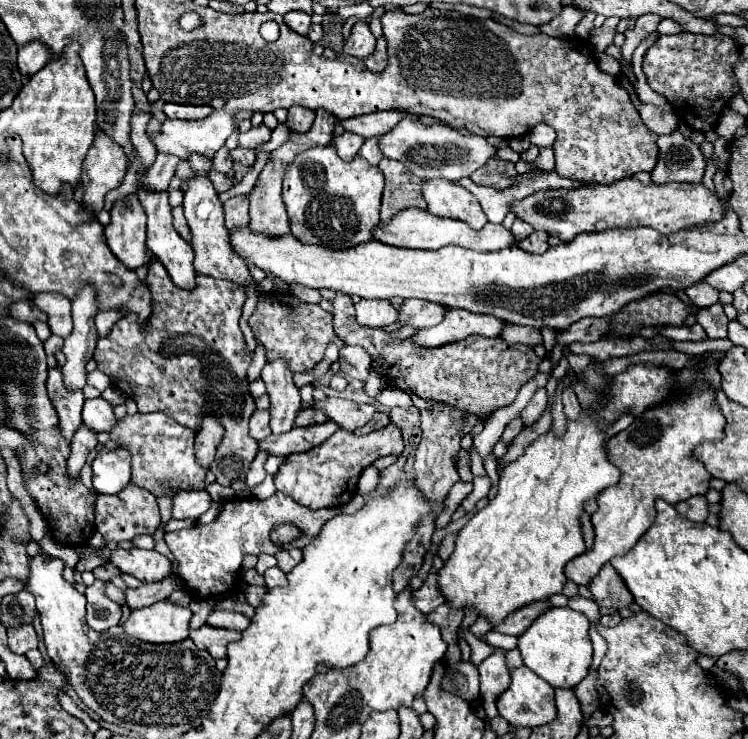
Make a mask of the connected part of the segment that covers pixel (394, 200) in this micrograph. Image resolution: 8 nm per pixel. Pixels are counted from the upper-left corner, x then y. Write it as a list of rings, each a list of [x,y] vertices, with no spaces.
[[[384,158],[380,164],[380,172],[386,178],[386,188],[382,196],[382,212],[380,218],[388,220],[396,212],[404,208],[426,208],[424,196],[420,194],[420,184],[424,180],[416,178],[402,162]]]

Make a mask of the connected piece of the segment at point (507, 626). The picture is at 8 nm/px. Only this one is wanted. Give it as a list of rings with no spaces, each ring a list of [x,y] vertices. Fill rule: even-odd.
[[[540,600],[534,602],[530,606],[524,606],[520,610],[516,610],[512,616],[508,616],[500,626],[496,626],[494,630],[502,632],[502,634],[512,634],[512,636],[520,636],[524,634],[524,630],[528,630],[528,626],[542,614],[542,610],[552,608],[550,600]]]

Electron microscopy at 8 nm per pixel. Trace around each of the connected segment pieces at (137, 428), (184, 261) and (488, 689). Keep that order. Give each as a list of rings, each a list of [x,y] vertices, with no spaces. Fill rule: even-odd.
[[[134,414],[122,418],[110,432],[112,440],[118,440],[124,448],[132,452],[132,482],[140,488],[150,490],[154,496],[174,496],[180,490],[202,490],[206,488],[206,468],[196,462],[194,456],[194,432],[180,426],[170,416],[154,414]]]
[[[140,188],[138,192],[138,198],[142,202],[142,208],[148,216],[148,250],[164,264],[164,268],[168,270],[172,282],[178,286],[178,288],[184,288],[184,290],[192,290],[196,284],[194,284],[194,278],[196,278],[196,272],[194,272],[194,266],[192,266],[192,260],[194,260],[194,252],[192,252],[192,246],[174,230],[172,226],[172,208],[168,204],[168,194],[166,192],[146,192]]]
[[[496,650],[480,666],[480,700],[486,710],[486,716],[498,716],[496,700],[510,686],[510,672],[504,662],[504,650]]]

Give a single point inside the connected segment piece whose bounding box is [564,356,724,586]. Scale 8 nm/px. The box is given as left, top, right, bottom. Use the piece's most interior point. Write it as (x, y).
(654, 454)

